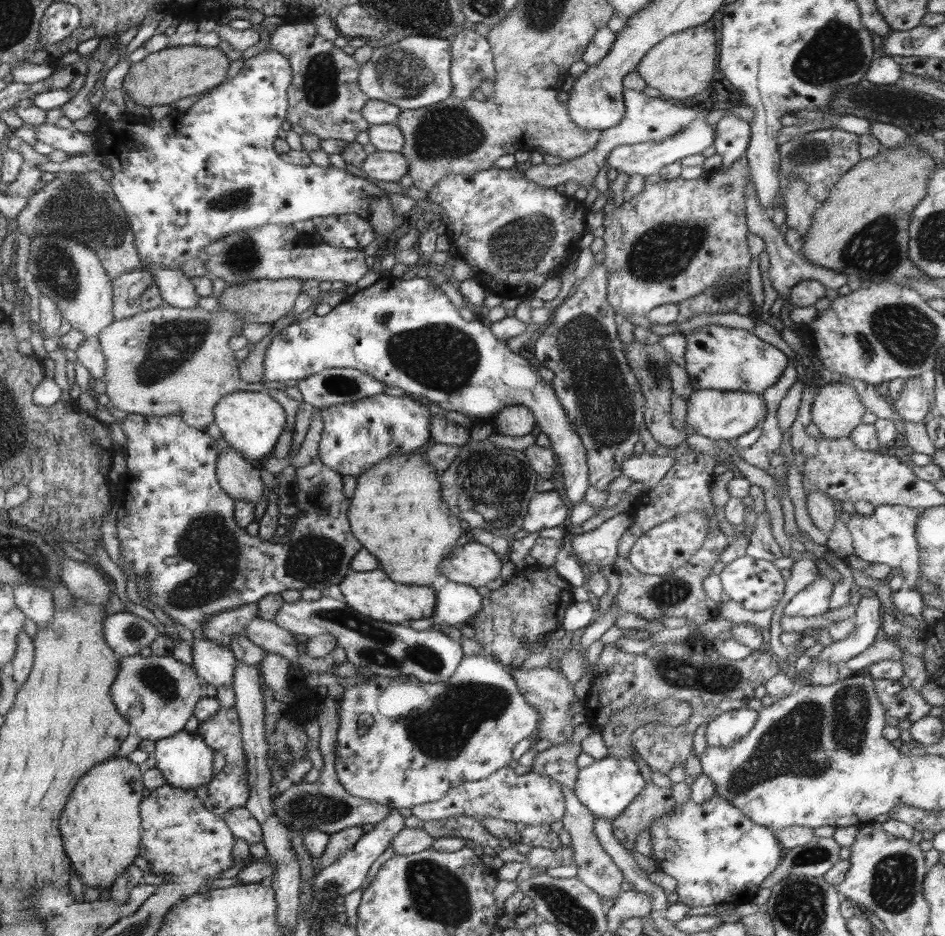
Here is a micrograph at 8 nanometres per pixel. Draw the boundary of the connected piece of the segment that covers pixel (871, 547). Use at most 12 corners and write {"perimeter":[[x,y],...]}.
{"perimeter":[[880,505],[852,514],[856,556],[888,564],[914,589],[921,580],[924,510]]}

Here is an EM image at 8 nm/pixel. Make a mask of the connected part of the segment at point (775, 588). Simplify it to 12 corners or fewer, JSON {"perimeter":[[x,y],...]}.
{"perimeter":[[747,554],[719,574],[746,611],[777,605],[785,586],[772,561]]}

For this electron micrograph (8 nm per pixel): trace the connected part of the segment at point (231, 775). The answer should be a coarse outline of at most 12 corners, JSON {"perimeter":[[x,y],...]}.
{"perimeter":[[221,709],[196,731],[226,765],[204,805],[223,815],[249,800],[249,765],[237,710]]}

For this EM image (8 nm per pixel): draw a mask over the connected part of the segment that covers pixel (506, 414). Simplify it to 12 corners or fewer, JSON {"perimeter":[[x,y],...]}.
{"perimeter":[[525,405],[506,407],[492,421],[496,433],[532,433],[535,415]]}

